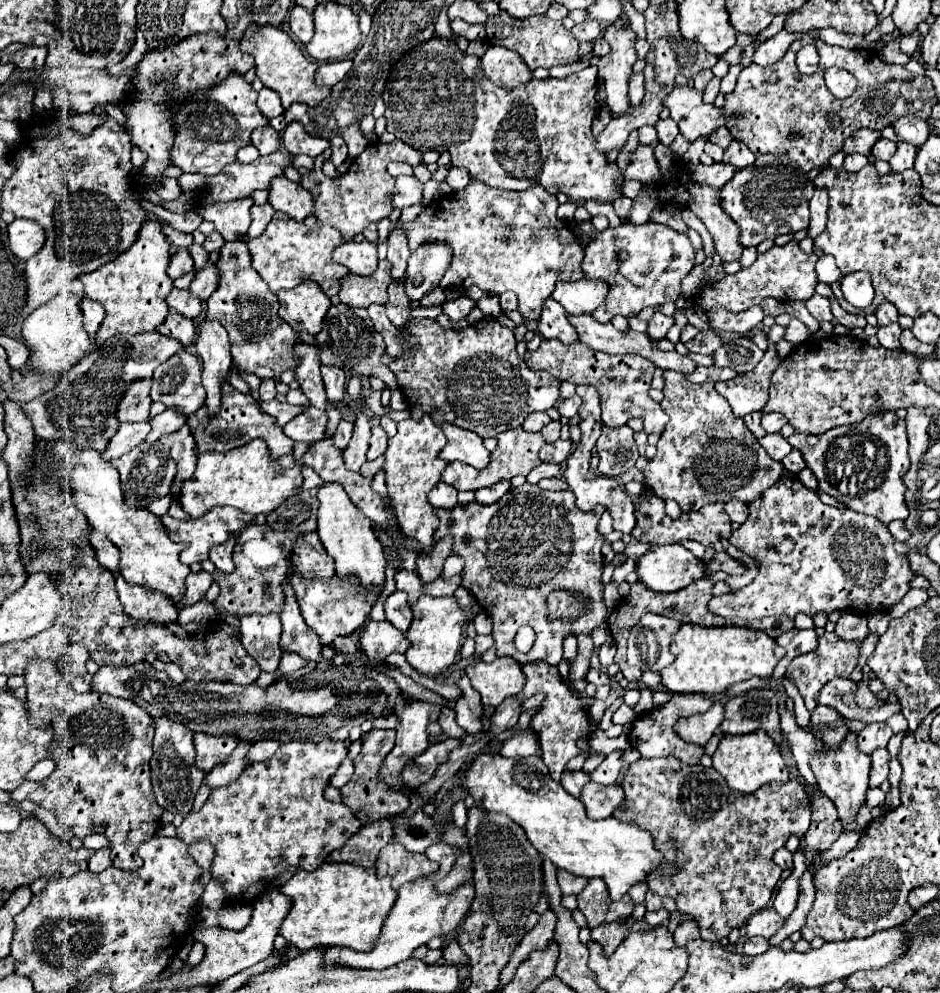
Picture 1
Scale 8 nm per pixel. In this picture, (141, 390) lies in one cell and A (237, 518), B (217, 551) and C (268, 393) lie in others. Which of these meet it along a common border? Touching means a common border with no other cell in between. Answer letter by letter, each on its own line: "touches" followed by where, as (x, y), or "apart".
A: apart
B: apart
C: apart

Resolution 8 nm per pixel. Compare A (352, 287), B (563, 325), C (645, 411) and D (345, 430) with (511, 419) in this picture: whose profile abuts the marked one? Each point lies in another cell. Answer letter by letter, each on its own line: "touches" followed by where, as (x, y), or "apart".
A: touches (374, 303)
B: apart
C: touches (541, 370)
D: apart

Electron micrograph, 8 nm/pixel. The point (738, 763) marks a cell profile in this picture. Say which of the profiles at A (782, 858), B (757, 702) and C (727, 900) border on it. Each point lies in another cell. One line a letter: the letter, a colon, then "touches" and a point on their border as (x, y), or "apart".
A: apart
B: touches (755, 731)
C: touches (742, 792)

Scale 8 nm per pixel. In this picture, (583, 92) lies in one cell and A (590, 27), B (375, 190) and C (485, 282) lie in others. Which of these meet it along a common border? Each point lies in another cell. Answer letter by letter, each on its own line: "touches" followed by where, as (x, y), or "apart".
A: apart
B: touches (409, 144)
C: touches (514, 189)

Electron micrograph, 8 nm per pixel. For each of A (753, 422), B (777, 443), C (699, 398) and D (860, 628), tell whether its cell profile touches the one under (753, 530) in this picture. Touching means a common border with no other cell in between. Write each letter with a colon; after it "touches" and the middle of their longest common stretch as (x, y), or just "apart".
A: apart
B: apart
C: touches (765, 491)
D: touches (855, 611)

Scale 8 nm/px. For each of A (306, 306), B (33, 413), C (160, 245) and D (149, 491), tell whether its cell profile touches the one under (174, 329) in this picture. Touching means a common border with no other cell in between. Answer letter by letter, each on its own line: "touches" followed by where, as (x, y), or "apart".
A: apart
B: touches (171, 337)
C: touches (164, 318)
D: apart

